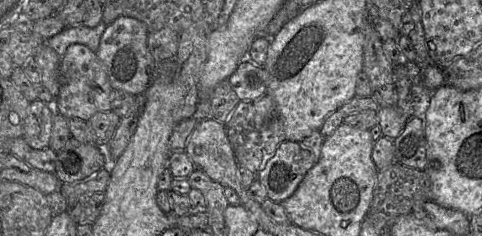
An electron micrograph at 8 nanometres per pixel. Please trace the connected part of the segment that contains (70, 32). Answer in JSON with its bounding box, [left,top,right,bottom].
[45,21,106,57]

